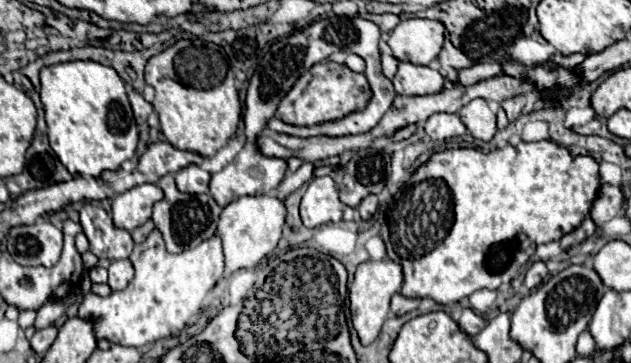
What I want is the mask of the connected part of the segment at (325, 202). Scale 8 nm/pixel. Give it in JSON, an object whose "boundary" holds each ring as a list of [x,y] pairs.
{"boundary":[[[330,176],[314,178],[300,202],[300,218],[306,228],[342,220],[345,205],[338,200],[336,184]]]}

